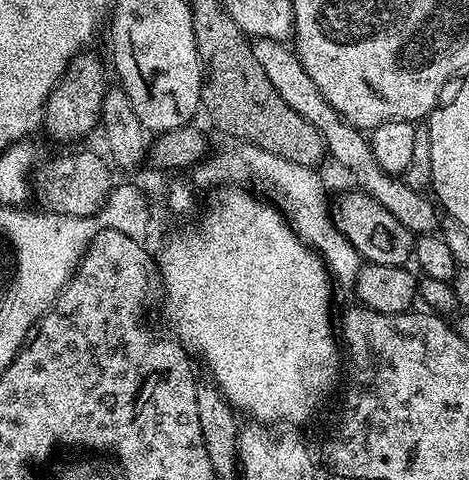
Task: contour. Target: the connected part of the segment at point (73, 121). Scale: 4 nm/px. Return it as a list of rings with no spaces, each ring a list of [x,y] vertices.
[[[80,52],[67,65],[67,71],[59,79],[59,83],[51,89],[47,103],[43,109],[42,129],[47,129],[51,138],[59,142],[71,142],[74,138],[83,138],[91,129],[100,125],[99,113],[103,107],[103,62],[91,52]]]

